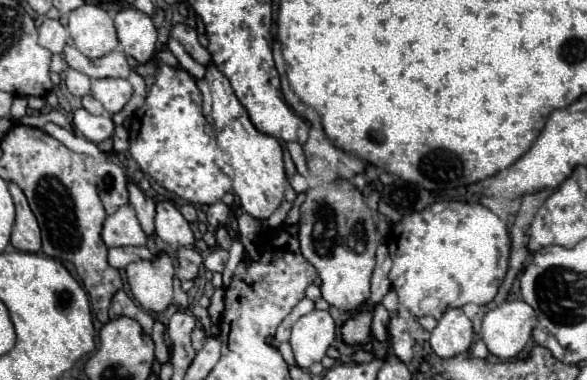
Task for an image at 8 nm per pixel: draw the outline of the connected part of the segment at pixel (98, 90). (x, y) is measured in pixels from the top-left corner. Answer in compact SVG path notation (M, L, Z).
M96 79L92 81L92 95L108 113L118 113L132 97L132 85L128 79Z

